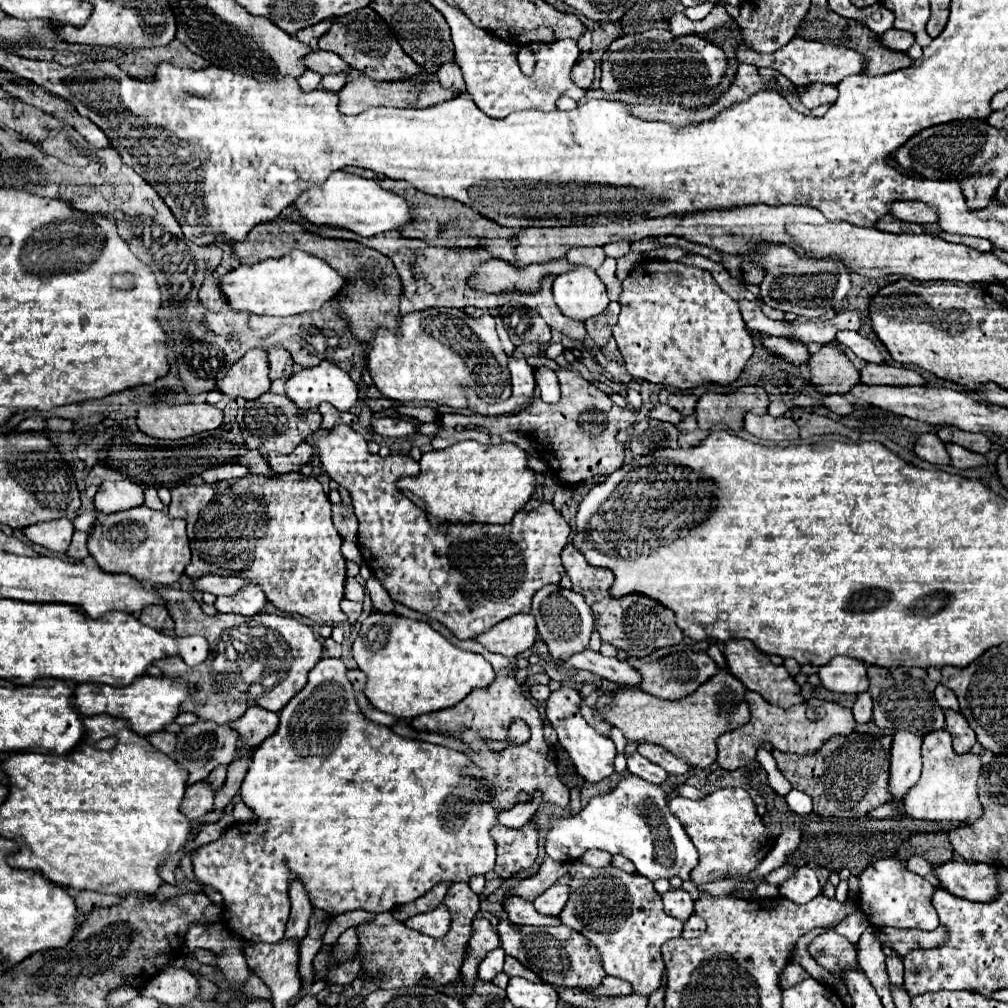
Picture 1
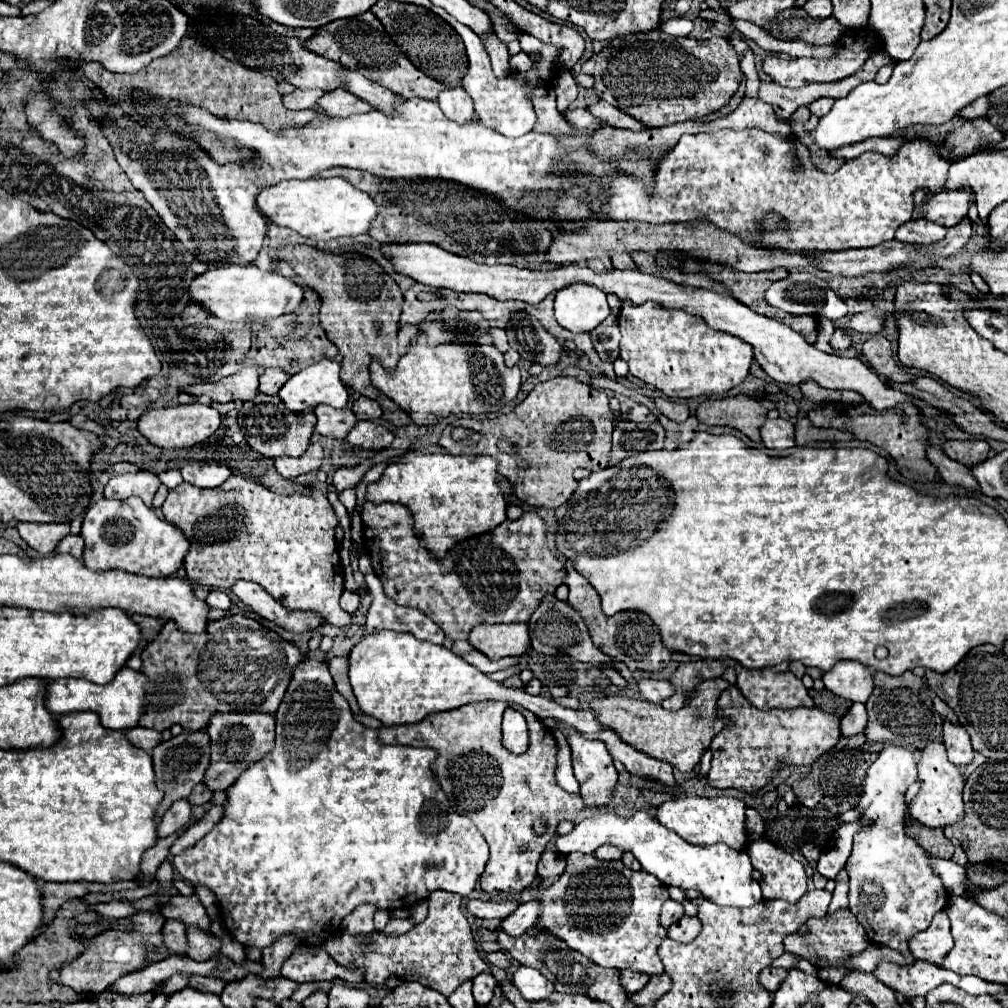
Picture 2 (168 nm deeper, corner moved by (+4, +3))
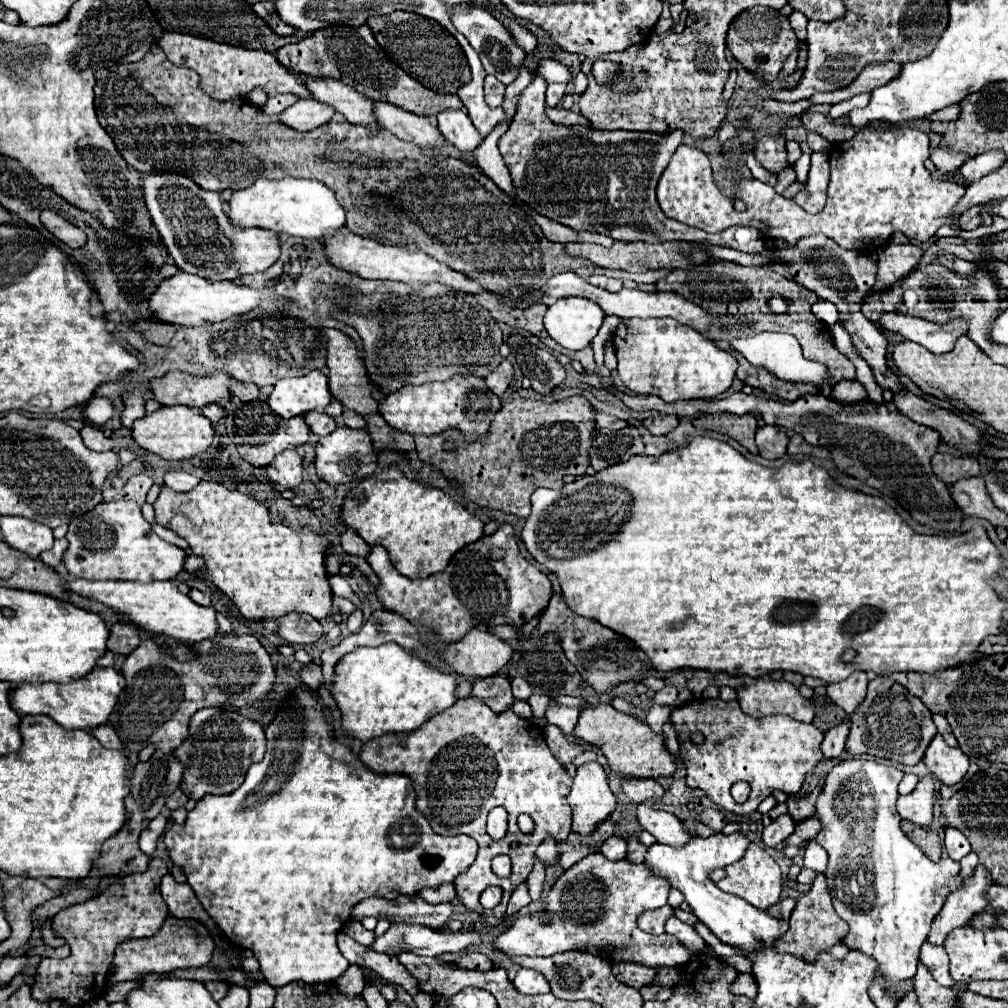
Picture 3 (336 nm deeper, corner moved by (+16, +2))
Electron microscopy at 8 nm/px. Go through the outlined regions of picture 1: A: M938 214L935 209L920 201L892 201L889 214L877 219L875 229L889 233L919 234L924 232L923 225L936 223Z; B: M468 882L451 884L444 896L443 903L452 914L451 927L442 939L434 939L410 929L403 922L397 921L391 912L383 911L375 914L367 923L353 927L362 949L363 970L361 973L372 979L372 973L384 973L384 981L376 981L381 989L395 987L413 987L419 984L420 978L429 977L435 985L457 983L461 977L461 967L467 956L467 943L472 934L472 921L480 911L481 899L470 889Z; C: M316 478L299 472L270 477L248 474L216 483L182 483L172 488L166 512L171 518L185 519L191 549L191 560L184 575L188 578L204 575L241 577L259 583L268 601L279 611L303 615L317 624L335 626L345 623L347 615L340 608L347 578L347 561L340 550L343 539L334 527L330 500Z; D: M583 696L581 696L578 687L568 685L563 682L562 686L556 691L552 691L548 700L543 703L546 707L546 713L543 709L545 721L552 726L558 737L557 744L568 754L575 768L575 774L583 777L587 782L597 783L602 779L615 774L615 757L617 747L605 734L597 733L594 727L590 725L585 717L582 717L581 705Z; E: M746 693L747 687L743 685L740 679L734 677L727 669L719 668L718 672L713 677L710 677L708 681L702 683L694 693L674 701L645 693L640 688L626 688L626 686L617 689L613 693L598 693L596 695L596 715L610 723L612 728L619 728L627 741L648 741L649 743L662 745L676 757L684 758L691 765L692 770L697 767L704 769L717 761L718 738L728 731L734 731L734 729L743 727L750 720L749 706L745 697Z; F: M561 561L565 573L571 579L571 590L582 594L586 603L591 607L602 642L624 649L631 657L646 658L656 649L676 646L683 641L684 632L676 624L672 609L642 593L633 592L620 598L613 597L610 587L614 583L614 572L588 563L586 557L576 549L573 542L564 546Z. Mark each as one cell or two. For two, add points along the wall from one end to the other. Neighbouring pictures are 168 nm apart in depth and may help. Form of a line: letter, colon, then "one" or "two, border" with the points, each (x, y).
A: two, border (888, 214), (905, 222), (918, 222), (922, 225)
B: one
C: one
D: one
E: one
F: one

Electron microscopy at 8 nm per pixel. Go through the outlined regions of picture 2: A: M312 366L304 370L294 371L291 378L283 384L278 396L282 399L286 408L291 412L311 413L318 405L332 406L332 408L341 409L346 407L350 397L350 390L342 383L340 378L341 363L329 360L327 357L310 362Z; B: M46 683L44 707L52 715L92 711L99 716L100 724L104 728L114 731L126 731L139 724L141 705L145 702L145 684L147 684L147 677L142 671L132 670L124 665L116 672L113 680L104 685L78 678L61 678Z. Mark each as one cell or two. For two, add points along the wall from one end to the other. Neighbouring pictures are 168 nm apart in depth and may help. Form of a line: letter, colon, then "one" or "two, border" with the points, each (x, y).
A: one
B: one

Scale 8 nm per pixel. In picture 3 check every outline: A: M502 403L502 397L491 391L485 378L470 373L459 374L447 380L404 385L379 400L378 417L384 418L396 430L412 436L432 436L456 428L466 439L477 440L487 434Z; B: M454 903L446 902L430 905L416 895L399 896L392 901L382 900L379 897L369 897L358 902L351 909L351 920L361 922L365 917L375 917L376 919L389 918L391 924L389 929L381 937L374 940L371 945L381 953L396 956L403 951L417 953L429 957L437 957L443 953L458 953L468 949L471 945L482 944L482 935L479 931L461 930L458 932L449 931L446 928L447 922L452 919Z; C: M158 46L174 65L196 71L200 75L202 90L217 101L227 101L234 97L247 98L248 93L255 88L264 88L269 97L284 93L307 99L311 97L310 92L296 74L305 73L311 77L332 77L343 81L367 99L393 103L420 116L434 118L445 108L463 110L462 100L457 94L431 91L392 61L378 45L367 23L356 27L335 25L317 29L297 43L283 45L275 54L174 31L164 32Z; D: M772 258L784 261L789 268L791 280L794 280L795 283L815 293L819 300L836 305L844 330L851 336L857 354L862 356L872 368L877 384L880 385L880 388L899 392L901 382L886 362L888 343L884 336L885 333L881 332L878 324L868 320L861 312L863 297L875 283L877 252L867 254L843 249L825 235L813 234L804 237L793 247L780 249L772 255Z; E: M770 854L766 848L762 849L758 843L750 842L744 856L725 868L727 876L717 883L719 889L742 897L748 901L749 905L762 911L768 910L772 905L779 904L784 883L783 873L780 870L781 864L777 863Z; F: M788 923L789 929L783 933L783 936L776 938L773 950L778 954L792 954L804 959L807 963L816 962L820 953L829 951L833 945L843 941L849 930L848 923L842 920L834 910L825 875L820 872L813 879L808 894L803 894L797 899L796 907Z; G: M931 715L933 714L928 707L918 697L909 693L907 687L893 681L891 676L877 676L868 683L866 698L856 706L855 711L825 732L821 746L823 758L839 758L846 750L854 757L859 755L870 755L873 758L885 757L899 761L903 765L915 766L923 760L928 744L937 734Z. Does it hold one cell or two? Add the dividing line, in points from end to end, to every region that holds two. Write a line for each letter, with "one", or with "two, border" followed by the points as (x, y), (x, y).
A: one
B: two, border (392, 923), (403, 920), (418, 922), (437, 929), (444, 928)
C: two, border (275, 54), (275, 58), (280, 63), (295, 73)
D: one
E: one
F: one
G: two, border (850, 716), (848, 733), (845, 749)

